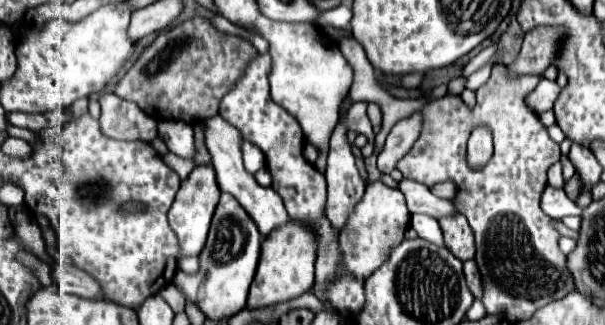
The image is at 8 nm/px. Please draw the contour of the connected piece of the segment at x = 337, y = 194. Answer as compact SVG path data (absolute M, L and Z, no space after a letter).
M349 95L343 99L343 105L339 107L341 115L339 115L339 123L333 129L331 135L331 149L329 149L329 159L327 159L327 171L325 171L325 179L327 179L327 205L325 205L325 213L327 219L331 221L331 227L337 231L343 231L343 225L347 225L347 217L351 215L351 209L355 209L355 205L359 203L359 197L363 197L365 193L365 181L359 175L359 169L355 165L355 157L351 153L351 143L347 141L347 125L345 125L345 115L351 107L351 99Z

